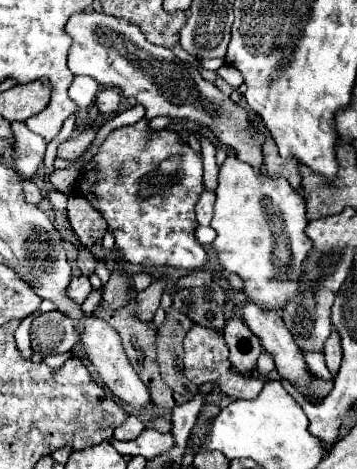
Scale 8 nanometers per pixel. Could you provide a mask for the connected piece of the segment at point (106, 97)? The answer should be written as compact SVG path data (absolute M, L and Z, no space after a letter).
M115 87L101 89L99 95L97 95L97 105L99 105L101 115L111 115L111 113L115 113L117 107L119 107L119 91L117 91Z

